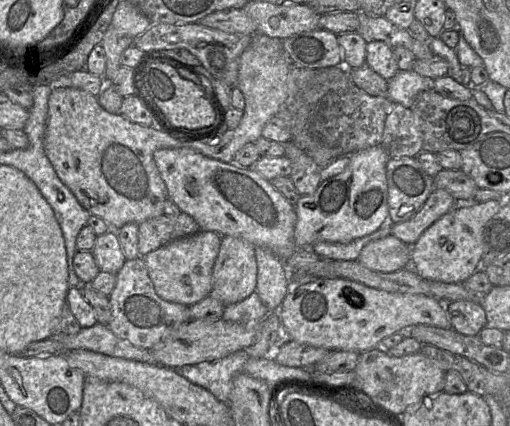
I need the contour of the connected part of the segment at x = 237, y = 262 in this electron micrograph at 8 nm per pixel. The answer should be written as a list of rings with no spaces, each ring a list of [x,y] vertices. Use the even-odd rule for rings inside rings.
[[[223,236],[220,250],[212,271],[212,291],[214,296],[223,305],[228,306],[249,297],[257,285],[257,261],[255,246],[251,243],[233,236]]]

